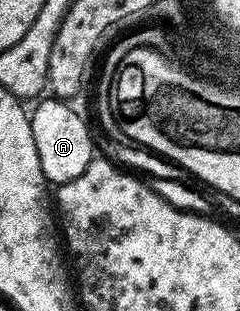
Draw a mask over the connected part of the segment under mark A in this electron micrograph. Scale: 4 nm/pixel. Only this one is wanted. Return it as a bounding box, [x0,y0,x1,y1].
[30,96,96,184]

